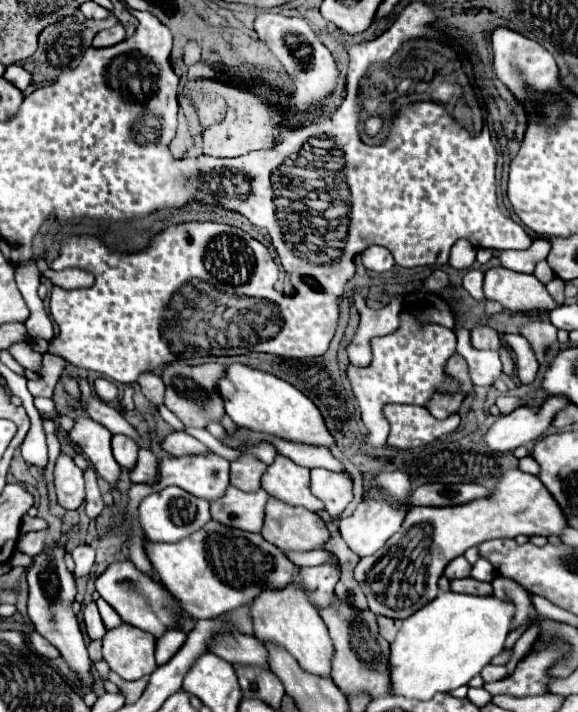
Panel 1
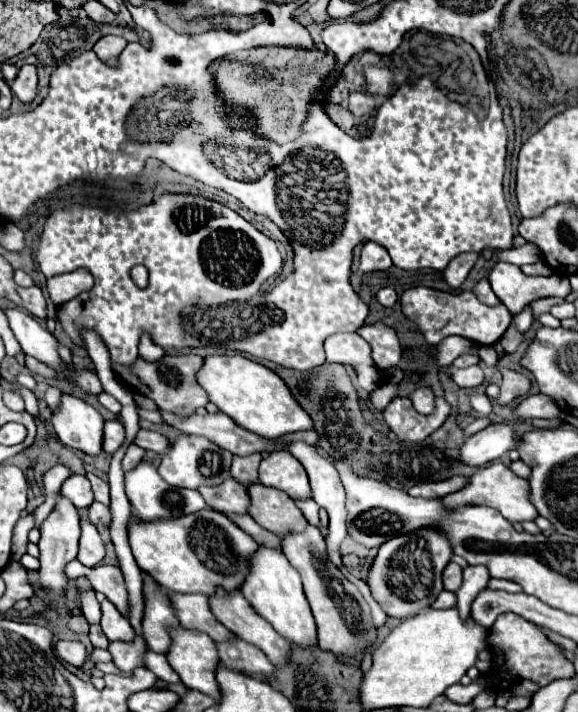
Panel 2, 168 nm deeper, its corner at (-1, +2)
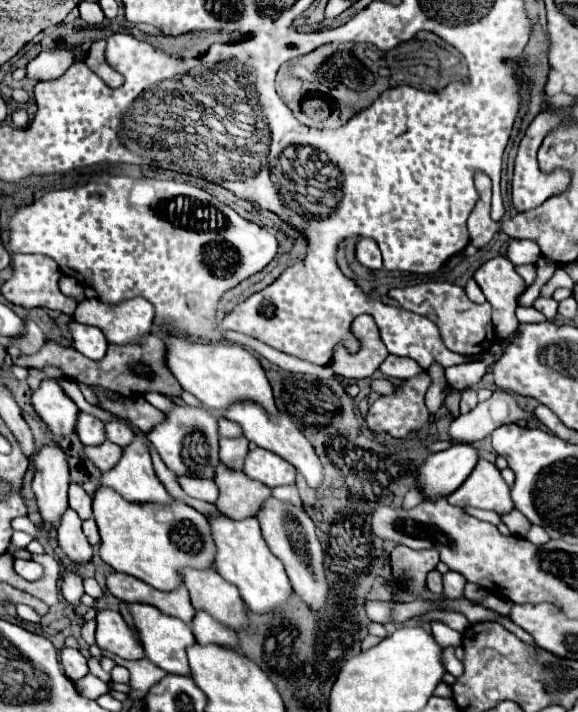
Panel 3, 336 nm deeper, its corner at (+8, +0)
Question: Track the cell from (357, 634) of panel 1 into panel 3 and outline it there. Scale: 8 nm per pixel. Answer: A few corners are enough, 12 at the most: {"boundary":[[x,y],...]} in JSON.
{"boundary":[[262,504],[262,536],[296,594],[328,604],[324,552],[304,508]]}

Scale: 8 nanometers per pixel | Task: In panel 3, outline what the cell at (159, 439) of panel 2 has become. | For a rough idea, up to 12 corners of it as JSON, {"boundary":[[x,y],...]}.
{"boundary":[[104,422],[106,440],[118,446],[132,442],[124,422]]}

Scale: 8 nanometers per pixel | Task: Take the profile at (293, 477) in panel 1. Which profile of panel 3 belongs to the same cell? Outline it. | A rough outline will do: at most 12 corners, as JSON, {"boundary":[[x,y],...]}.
{"boundary":[[264,448],[246,456],[244,474],[276,488],[296,470]]}

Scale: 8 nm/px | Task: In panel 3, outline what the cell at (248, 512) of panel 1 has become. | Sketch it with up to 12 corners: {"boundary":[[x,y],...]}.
{"boundary":[[178,476],[178,484],[192,498],[218,500],[212,480]]}

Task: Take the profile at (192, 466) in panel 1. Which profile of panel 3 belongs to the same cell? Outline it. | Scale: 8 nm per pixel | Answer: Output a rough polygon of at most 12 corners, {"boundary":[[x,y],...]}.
{"boundary":[[176,404],[148,432],[174,474],[214,478],[218,416]]}

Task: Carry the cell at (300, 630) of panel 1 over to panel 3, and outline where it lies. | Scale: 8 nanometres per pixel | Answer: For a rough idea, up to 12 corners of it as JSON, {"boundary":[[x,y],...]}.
{"boundary":[[208,518],[214,570],[252,612],[292,594],[258,520]]}

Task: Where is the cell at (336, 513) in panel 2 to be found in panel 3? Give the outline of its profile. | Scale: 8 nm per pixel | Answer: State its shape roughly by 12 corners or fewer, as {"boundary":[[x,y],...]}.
{"boundary":[[252,400],[220,416],[236,422],[256,446],[288,460],[314,490],[322,464],[284,414]]}

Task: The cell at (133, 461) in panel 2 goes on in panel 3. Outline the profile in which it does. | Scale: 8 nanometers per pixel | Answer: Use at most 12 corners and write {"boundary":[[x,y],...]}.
{"boundary":[[112,442],[86,446],[84,454],[100,472],[108,472],[122,456]]}

